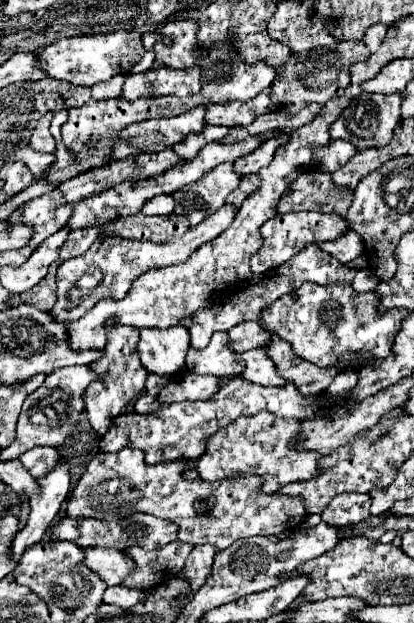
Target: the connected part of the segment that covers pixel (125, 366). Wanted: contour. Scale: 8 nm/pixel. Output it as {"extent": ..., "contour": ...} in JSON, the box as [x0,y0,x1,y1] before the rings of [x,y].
{"extent":[84,322,148,436],"contour":[[[108,322],[108,344],[104,348],[104,356],[96,362],[92,362],[92,370],[100,376],[96,382],[92,382],[86,392],[84,392],[84,402],[86,402],[86,414],[92,424],[92,430],[100,436],[104,436],[110,428],[110,422],[114,416],[122,412],[126,404],[130,404],[144,388],[148,372],[144,370],[140,356],[136,354],[136,344],[138,344],[138,328],[134,326],[122,326]]]}

